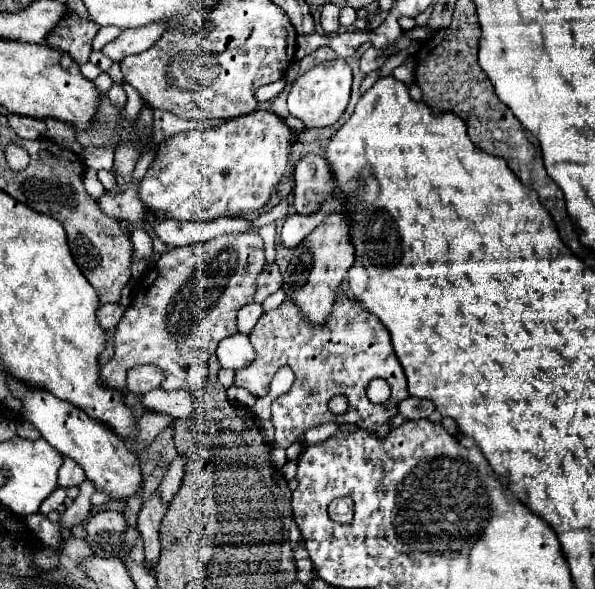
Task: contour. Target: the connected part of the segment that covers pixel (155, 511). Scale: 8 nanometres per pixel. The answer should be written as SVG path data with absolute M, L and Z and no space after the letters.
M156 492L154 496L150 496L138 516L138 530L144 538L144 554L146 560L152 562L152 566L158 564L158 556L160 556L160 540L158 540L158 528L160 528L160 520L166 514L166 506L160 500L160 494Z

